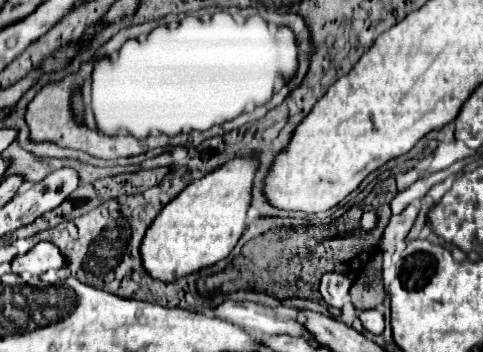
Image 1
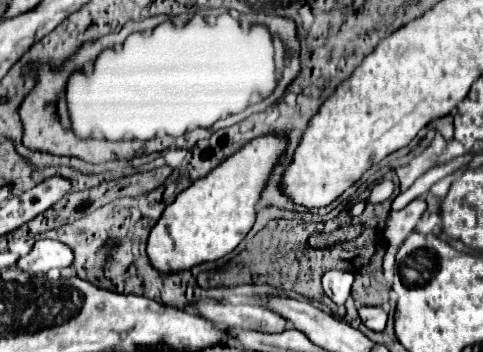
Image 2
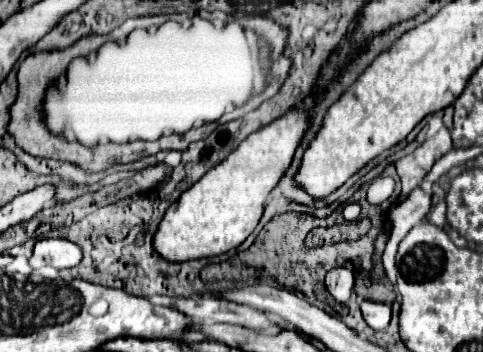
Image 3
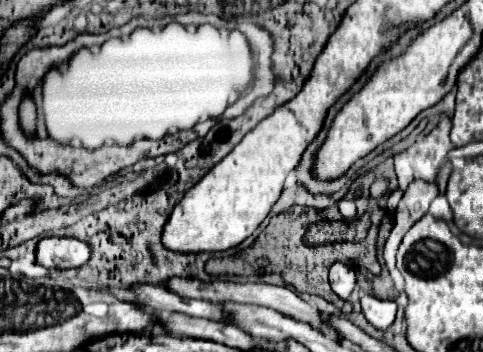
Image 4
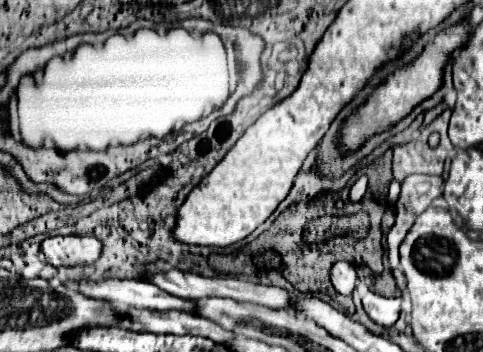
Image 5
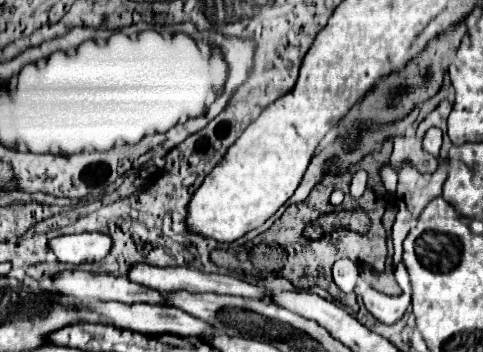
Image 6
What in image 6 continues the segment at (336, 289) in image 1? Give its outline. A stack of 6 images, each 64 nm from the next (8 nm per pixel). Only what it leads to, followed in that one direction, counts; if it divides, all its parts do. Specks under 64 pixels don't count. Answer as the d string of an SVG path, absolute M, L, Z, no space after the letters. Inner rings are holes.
M342 258L334 264L332 274L334 274L334 282L342 292L352 292L358 280L358 264L348 258Z

